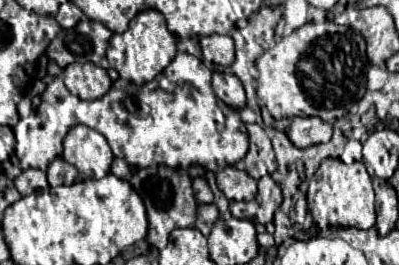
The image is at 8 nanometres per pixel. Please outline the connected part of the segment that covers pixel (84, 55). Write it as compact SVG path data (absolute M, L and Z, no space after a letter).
M82 19L74 29L62 29L54 41L48 45L46 55L54 59L60 67L70 63L96 63L98 67L108 69L106 49L112 31L106 29L102 23Z

